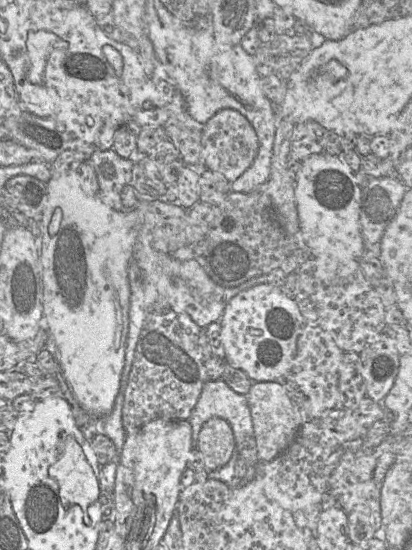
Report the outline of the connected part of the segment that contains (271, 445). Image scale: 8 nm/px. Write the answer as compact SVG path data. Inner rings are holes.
M277 381L253 382L246 397L253 423L258 459L263 462L271 461L285 451L294 440L305 420L304 413L296 407Z

